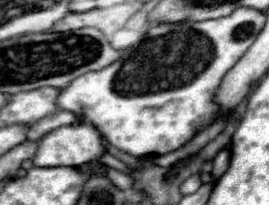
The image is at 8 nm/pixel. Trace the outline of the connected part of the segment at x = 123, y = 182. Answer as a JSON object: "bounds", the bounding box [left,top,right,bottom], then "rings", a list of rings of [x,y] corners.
{"bounds":[104,167,134,189],"rings":[[[104,167],[105,173],[108,178],[119,188],[126,189],[133,185],[134,179],[128,176],[127,174],[123,174],[113,168]]]}

